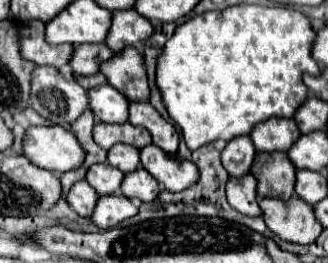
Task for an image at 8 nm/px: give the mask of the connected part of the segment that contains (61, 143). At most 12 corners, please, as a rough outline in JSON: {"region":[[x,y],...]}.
{"region":[[33,126],[23,154],[39,168],[77,170],[87,152],[63,126]]}

